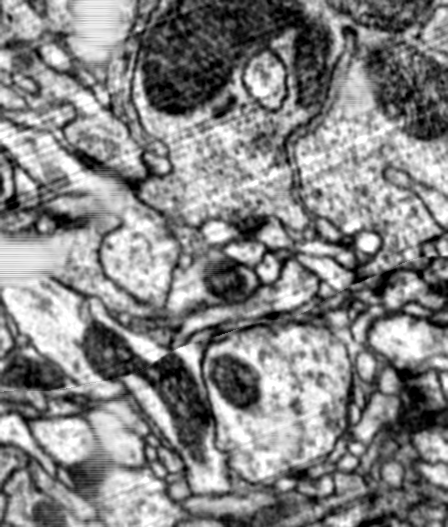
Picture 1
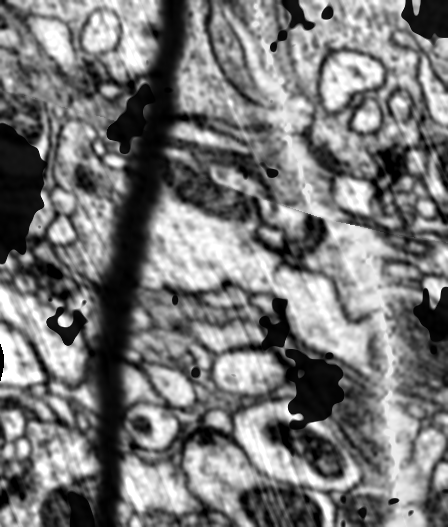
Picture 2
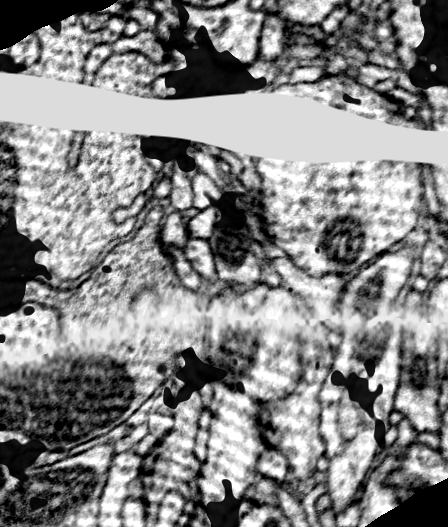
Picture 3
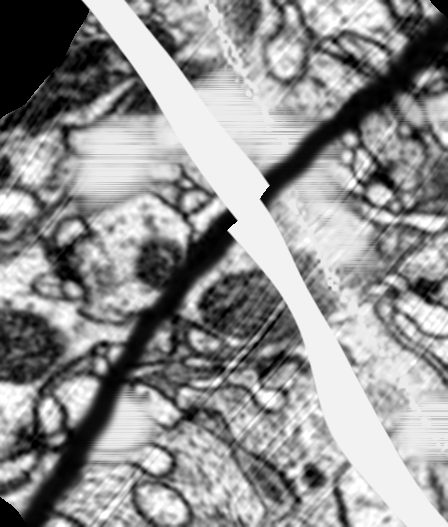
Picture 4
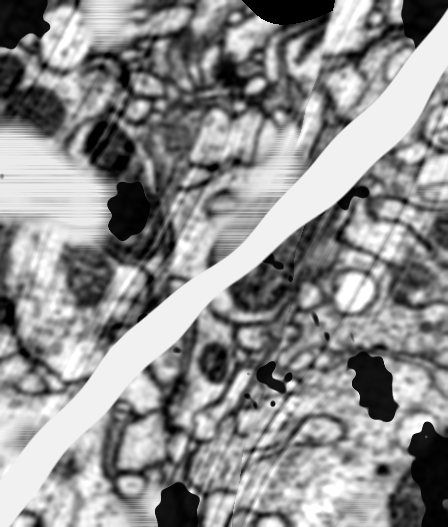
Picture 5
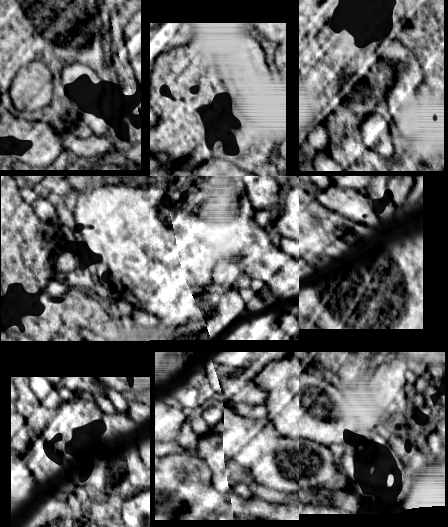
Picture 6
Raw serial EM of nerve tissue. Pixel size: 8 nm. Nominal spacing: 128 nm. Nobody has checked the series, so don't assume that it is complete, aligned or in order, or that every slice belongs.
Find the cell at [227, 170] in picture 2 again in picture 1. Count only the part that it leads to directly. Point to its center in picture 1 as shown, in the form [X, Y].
[250, 253]

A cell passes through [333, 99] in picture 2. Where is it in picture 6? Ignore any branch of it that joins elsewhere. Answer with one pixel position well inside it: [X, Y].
[353, 89]

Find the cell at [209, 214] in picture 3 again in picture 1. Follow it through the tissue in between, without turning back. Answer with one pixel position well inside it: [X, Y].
[271, 269]

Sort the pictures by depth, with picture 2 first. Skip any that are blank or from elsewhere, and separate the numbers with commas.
2, 6, 4, 5, 3, 1

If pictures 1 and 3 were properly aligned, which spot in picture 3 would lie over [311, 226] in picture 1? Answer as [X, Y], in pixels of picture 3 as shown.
[150, 204]

